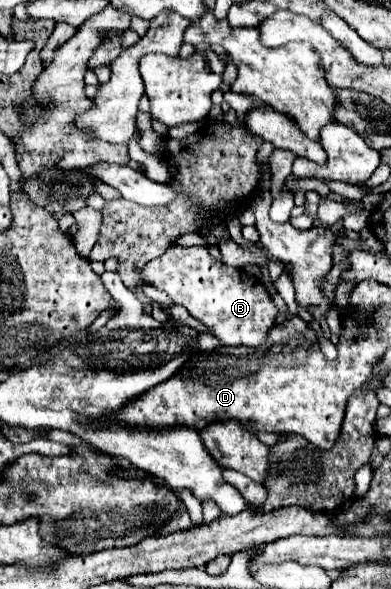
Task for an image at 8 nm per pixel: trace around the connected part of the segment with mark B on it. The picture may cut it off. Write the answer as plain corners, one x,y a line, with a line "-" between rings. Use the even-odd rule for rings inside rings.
176,247
146,263
142,277
148,285
164,291
174,305
188,309
222,345
258,347
274,325
278,309
260,279
250,279
244,269
230,269
210,257
208,247

